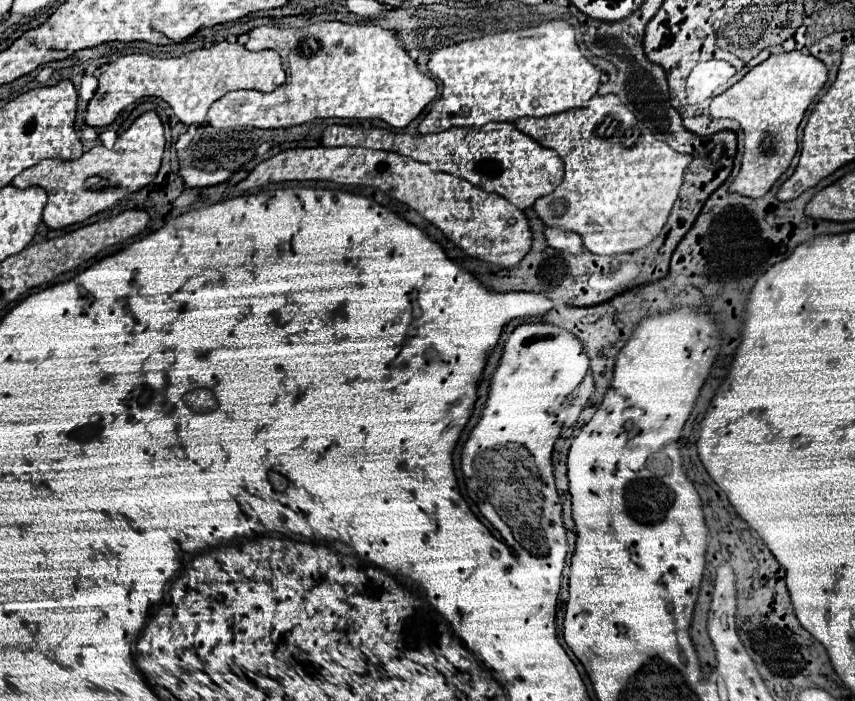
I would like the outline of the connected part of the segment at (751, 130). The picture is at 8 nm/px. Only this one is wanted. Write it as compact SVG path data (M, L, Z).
M781 52L781 54L771 54L765 62L761 62L749 74L745 74L735 86L731 86L729 90L711 100L709 110L713 118L737 120L741 130L745 132L745 152L743 152L741 172L729 186L729 192L737 192L749 198L761 198L767 194L767 190L789 168L793 156L797 154L797 128L805 116L807 106L811 104L815 94L823 88L825 80L827 80L827 68L819 58L803 52Z

